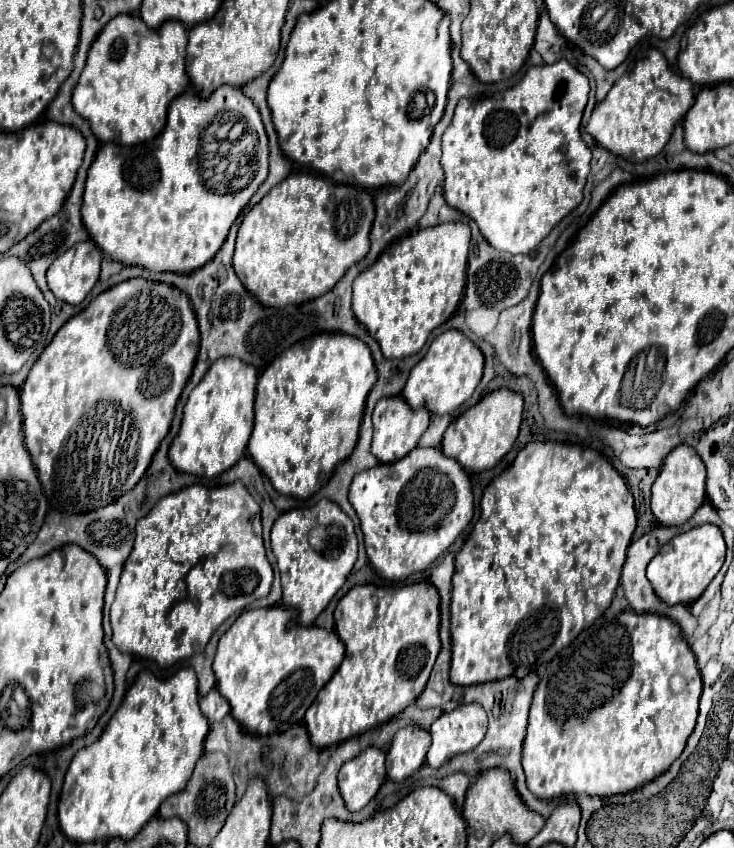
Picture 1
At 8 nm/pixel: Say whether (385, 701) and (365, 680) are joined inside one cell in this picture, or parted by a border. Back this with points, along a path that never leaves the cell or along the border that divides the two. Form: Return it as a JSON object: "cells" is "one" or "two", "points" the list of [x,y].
{"cells":"one","points":[[373,695]]}

